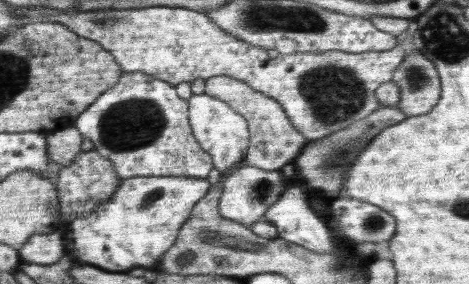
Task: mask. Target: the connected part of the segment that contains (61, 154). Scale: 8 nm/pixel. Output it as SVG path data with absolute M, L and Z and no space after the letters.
M74 125L46 132L48 156L55 163L68 166L82 151L83 138Z

